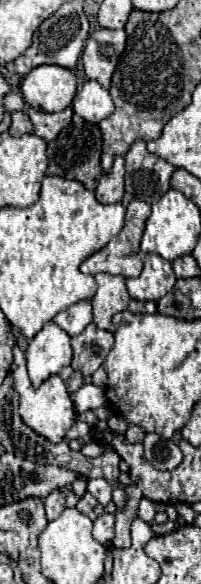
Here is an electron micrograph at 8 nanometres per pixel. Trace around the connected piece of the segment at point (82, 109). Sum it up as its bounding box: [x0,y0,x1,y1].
[73,81,113,123]

